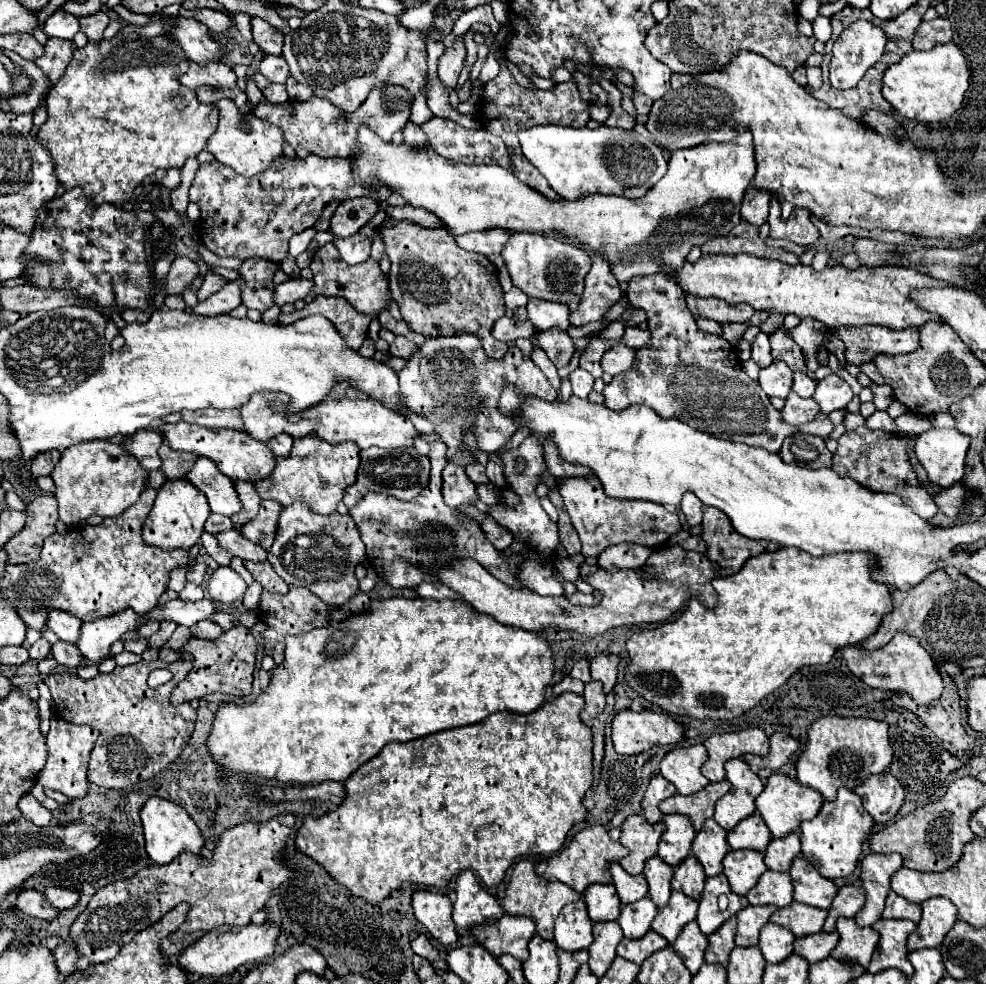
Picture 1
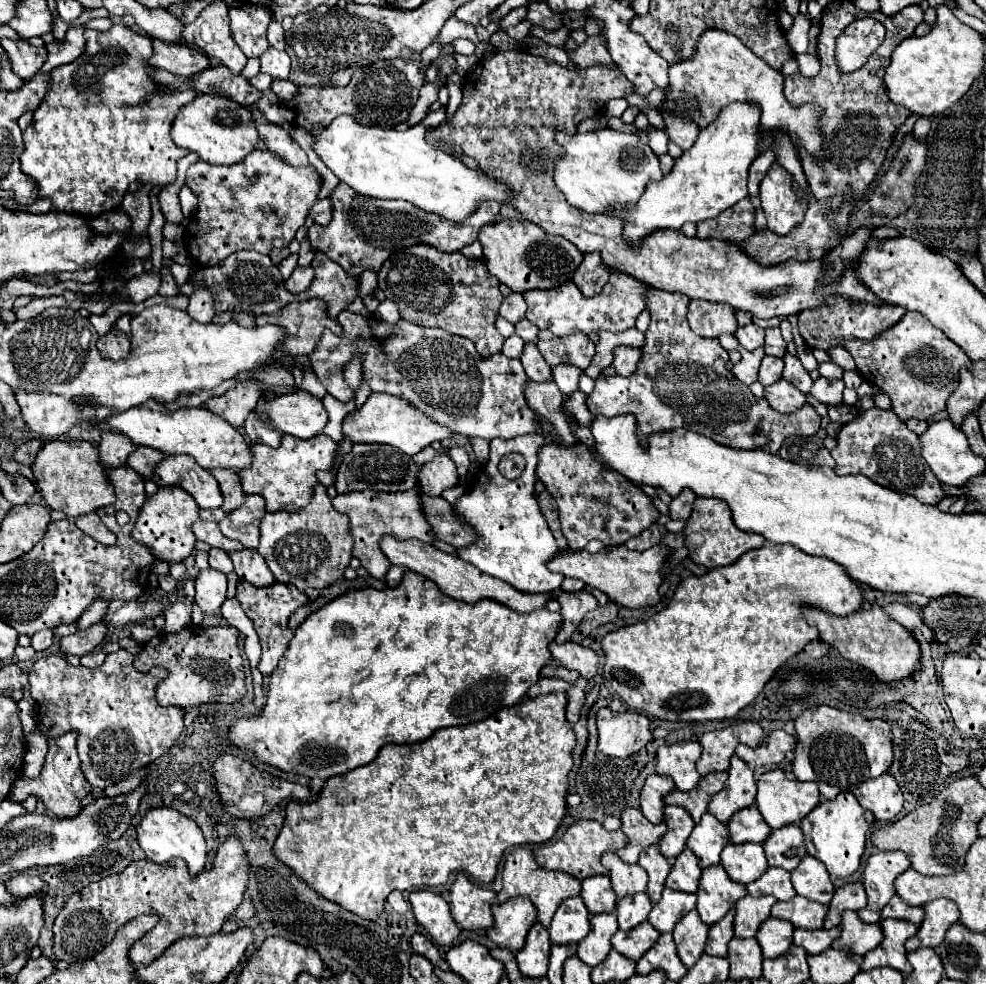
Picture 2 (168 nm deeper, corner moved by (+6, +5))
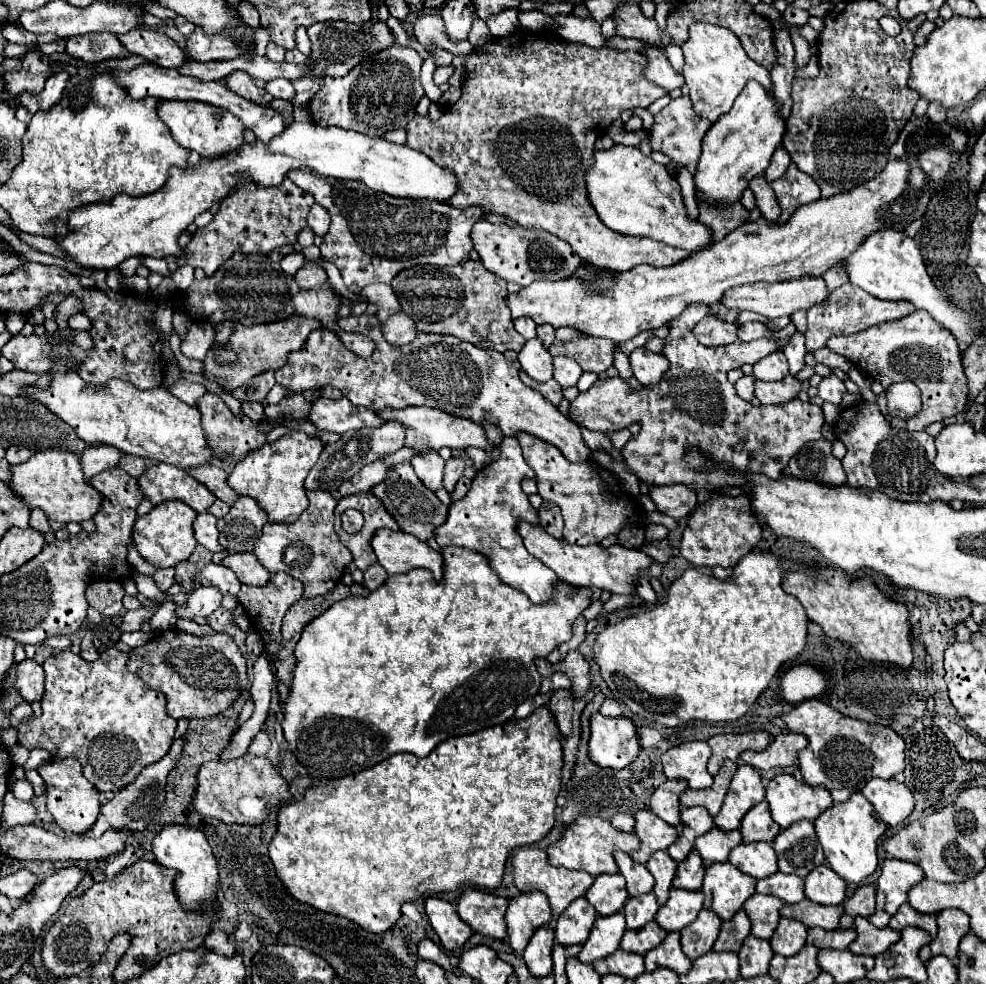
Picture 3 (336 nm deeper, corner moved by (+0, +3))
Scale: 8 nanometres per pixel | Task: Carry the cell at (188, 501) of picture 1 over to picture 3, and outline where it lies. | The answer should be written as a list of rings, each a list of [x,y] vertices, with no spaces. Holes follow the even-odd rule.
[[[166,501],[164,505],[156,505],[148,515],[136,519],[132,531],[134,547],[138,549],[140,557],[154,567],[176,567],[176,563],[188,559],[196,547],[196,539],[192,533],[194,519],[196,511],[182,501]]]

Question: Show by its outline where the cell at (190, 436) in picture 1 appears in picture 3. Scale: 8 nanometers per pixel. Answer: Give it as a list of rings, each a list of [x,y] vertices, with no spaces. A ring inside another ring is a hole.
[[[66,371],[64,375],[56,373],[46,389],[22,385],[22,391],[68,423],[88,445],[112,445],[122,453],[156,459],[180,469],[212,463],[214,459],[220,461],[206,445],[200,411],[186,405],[164,387],[140,391],[122,379],[110,379],[104,385],[88,385],[74,371]]]

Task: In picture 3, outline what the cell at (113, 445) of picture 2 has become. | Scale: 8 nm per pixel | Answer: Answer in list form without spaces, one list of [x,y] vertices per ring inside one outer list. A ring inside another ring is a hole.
[[[92,445],[88,447],[82,455],[80,455],[80,465],[84,471],[84,477],[90,479],[92,475],[116,467],[118,465],[118,457],[122,453],[118,449],[112,449],[110,445]]]

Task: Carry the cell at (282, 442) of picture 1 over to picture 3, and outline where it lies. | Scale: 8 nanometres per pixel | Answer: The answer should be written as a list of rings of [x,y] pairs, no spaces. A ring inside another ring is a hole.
[[[244,401],[244,403],[242,403],[242,411],[244,411],[244,415],[248,415],[252,421],[264,419],[264,405],[258,403],[258,401]]]

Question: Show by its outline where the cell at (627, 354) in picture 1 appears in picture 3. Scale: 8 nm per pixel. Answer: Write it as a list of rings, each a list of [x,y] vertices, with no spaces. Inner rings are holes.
[[[634,349],[630,353],[630,363],[632,363],[632,371],[634,377],[644,385],[654,385],[662,379],[662,375],[668,371],[670,363],[664,355],[656,355],[650,353],[648,349]]]

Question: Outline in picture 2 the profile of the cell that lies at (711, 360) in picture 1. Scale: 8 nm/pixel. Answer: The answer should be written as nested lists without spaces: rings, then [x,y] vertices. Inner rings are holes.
[[[648,287],[646,309],[652,321],[640,347],[640,365],[628,377],[598,377],[594,391],[588,395],[590,413],[606,417],[620,413],[636,415],[642,441],[646,433],[684,427],[734,449],[764,449],[768,453],[778,453],[788,435],[816,433],[820,429],[820,415],[814,407],[806,403],[800,411],[782,415],[766,399],[756,399],[750,387],[726,369],[728,353],[720,341],[700,337],[690,329],[686,321],[688,301],[682,293]]]

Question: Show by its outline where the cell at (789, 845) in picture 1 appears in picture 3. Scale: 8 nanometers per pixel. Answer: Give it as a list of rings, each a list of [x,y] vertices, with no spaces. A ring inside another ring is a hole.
[[[798,821],[780,831],[772,843],[778,855],[778,869],[806,877],[814,867],[826,861],[812,821]]]

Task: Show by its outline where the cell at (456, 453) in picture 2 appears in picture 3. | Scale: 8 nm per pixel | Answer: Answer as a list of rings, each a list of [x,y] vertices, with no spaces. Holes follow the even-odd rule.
[[[452,457],[452,459],[446,461],[446,471],[444,471],[444,489],[446,489],[448,493],[454,491],[458,479],[462,477],[462,473],[464,473],[464,459],[460,459],[460,457]]]

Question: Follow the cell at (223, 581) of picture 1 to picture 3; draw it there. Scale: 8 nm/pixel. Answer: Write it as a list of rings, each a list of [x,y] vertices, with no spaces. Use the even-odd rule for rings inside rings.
[[[198,587],[194,589],[184,605],[176,603],[176,617],[178,619],[190,619],[194,621],[196,617],[208,617],[212,615],[212,611],[216,611],[220,607],[222,601],[222,593],[218,589],[210,589],[210,587]]]

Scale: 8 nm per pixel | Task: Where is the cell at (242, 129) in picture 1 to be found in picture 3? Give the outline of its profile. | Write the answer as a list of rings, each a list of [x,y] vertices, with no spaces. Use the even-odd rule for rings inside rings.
[[[160,99],[158,101],[158,117],[168,125],[172,137],[190,151],[200,153],[202,157],[216,157],[220,153],[232,153],[232,149],[240,149],[244,143],[244,127],[232,113],[212,107],[200,101],[176,101],[176,99]]]

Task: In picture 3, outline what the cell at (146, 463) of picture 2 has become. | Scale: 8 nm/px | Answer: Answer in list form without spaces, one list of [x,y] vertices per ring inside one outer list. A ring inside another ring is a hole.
[[[122,455],[120,463],[118,463],[118,467],[132,477],[140,477],[140,473],[144,473],[150,465],[152,465],[152,461],[144,461],[142,457],[128,457],[128,455]]]

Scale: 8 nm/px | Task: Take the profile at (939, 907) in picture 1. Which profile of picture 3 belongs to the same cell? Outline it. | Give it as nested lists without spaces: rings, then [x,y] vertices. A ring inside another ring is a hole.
[[[946,909],[944,913],[936,915],[938,921],[938,935],[930,943],[932,955],[946,955],[954,959],[958,955],[960,939],[970,931],[968,915],[960,909]]]

